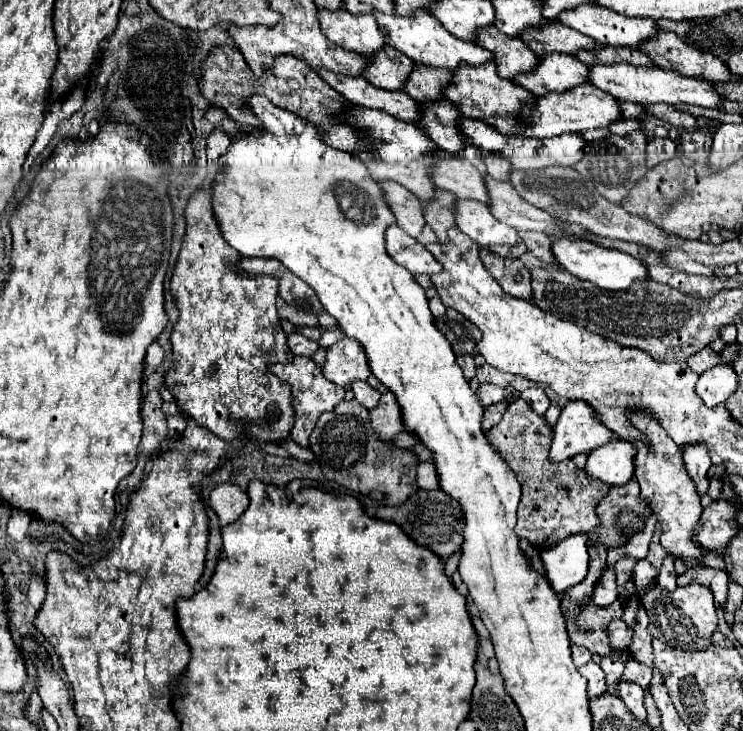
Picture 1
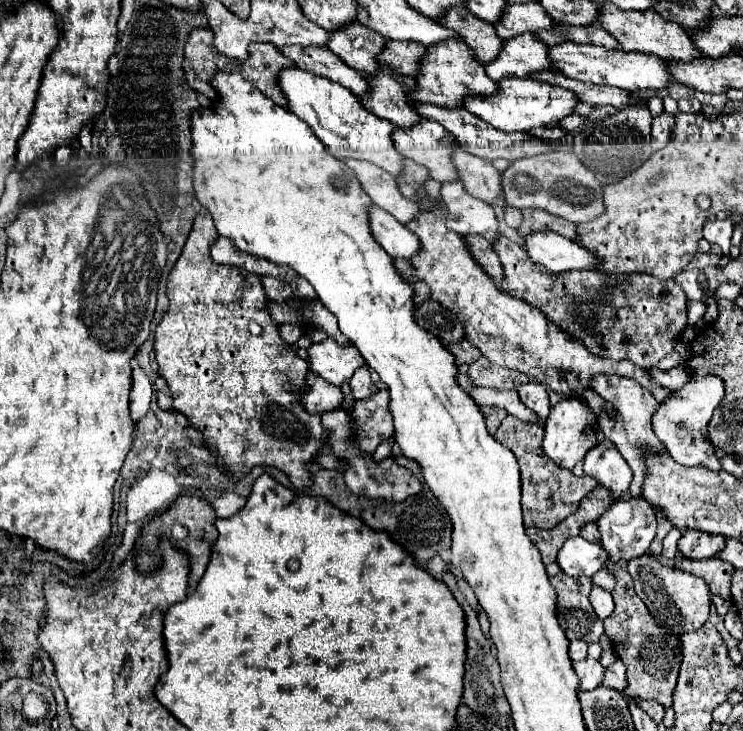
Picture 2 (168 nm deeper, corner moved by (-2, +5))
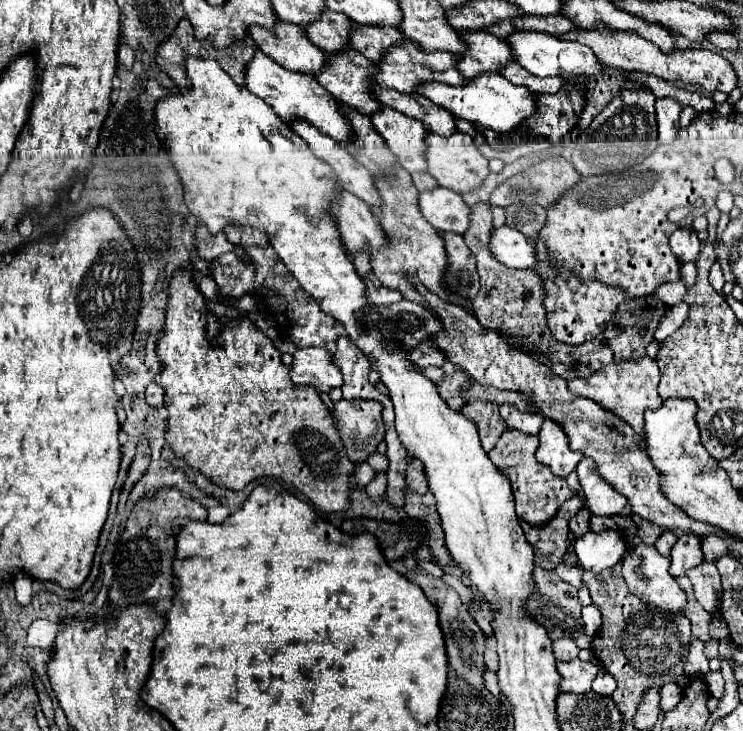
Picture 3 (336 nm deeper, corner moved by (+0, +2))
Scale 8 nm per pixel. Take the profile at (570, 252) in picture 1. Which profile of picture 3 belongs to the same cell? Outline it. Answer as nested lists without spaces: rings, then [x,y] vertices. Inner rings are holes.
[[[499,227],[491,235],[491,247],[495,257],[513,269],[531,269],[537,263],[537,245],[523,233],[511,227]]]

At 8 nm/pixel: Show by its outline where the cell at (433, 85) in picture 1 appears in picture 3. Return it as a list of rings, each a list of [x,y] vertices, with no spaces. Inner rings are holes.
[[[355,25],[355,29],[351,31],[351,47],[375,63],[379,63],[393,45],[405,41],[407,37],[399,29],[367,29]]]

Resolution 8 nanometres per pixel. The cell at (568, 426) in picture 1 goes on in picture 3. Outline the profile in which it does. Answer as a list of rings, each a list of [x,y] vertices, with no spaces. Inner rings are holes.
[[[553,419],[543,421],[543,427],[539,431],[539,441],[541,443],[535,453],[537,461],[547,465],[559,477],[567,477],[583,457],[579,451],[573,451],[569,447],[567,433]]]

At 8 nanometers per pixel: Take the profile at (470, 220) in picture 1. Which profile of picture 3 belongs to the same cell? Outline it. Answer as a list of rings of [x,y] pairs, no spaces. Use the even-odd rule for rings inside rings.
[[[447,187],[423,191],[419,195],[419,207],[423,217],[437,231],[453,231],[463,235],[471,225],[471,207],[459,193]]]

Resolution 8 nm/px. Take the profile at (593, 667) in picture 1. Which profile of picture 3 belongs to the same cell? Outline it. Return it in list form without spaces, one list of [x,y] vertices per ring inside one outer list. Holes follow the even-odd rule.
[[[569,661],[569,663],[557,663],[557,669],[563,677],[561,681],[561,691],[571,691],[571,693],[587,693],[591,691],[591,683],[599,671],[599,667],[593,661]]]

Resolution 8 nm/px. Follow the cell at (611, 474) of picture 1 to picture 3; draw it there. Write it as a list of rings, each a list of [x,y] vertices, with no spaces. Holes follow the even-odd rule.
[[[583,457],[575,471],[581,481],[587,509],[593,515],[601,515],[601,517],[619,515],[625,509],[627,499],[621,493],[617,493],[615,489],[611,489],[611,485],[599,475],[595,461],[591,461],[589,457]]]

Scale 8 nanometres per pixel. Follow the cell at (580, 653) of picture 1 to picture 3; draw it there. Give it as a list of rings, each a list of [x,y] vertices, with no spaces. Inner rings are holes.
[[[557,639],[553,641],[553,649],[557,661],[573,661],[579,655],[579,647],[573,639]]]

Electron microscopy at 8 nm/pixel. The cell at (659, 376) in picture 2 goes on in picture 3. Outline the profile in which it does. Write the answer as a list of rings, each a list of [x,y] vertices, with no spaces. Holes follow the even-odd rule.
[[[643,357],[639,361],[621,363],[621,365],[607,365],[599,369],[599,373],[593,373],[585,379],[571,379],[569,389],[575,395],[595,399],[605,409],[617,413],[623,421],[627,421],[639,435],[643,433],[643,413],[647,410],[655,410],[663,403],[663,399],[657,393],[661,373],[657,367],[657,361],[651,357]]]

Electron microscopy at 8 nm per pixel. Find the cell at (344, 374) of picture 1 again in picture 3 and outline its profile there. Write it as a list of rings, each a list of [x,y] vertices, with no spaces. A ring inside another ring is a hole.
[[[303,347],[293,355],[291,381],[297,385],[311,385],[319,393],[329,393],[343,385],[343,373],[325,347]]]

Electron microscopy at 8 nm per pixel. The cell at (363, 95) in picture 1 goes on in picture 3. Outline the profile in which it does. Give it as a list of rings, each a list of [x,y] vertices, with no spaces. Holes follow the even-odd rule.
[[[279,21],[275,31],[251,27],[251,37],[265,55],[289,71],[317,75],[327,63],[327,53],[315,47],[307,39],[305,29],[299,29],[297,25]]]

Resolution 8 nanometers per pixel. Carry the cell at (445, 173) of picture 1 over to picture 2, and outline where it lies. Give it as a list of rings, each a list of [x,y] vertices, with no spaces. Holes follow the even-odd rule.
[[[425,118],[413,130],[393,130],[393,144],[399,154],[415,160],[429,170],[429,176],[439,182],[457,180],[457,170],[451,162],[455,138],[439,126],[439,122]]]

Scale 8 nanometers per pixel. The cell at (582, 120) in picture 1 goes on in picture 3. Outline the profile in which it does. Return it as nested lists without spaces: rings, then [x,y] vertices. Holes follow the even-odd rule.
[[[487,73],[483,77],[475,77],[469,79],[467,85],[461,87],[451,87],[445,83],[423,83],[423,87],[419,87],[419,93],[429,97],[435,105],[445,107],[447,111],[451,111],[455,117],[459,119],[467,119],[479,127],[491,129],[499,135],[509,135],[513,133],[525,119],[529,119],[531,115],[537,113],[537,93],[533,93],[531,89],[523,87],[523,85],[513,85],[511,81],[507,81],[505,77],[497,75],[497,73]]]

